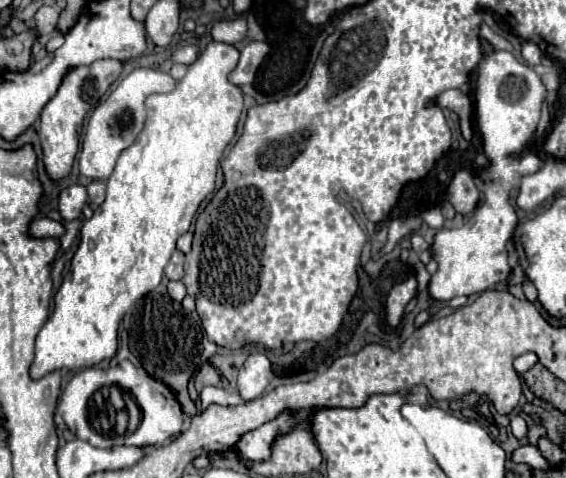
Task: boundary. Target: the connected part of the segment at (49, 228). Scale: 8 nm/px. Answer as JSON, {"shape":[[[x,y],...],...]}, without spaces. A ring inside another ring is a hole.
{"shape":[[[38,217],[30,225],[30,235],[34,235],[34,237],[62,237],[64,231],[66,229],[60,221],[54,221],[48,217]]]}

